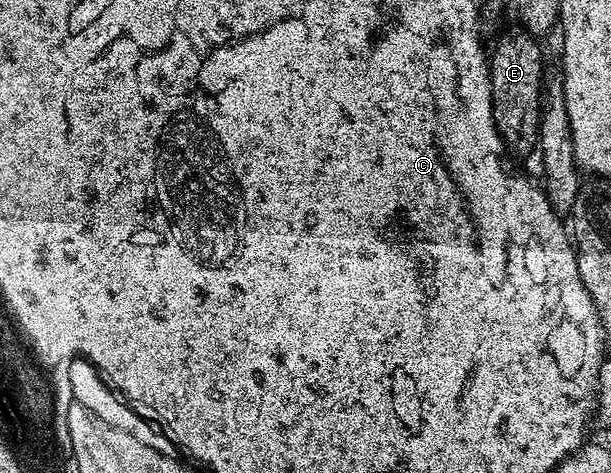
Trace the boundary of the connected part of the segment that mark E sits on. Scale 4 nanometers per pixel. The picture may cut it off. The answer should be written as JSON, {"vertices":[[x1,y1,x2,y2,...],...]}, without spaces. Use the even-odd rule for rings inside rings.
{"vertices":[[525,30,509,32,497,42,497,49,492,49,489,56,489,77,491,78,491,92,493,94,493,117,497,133,501,135,504,147,519,155,525,156,529,151,536,149,539,144,539,129,543,113,543,81,545,64,541,61,541,48,537,45,538,37]]}

